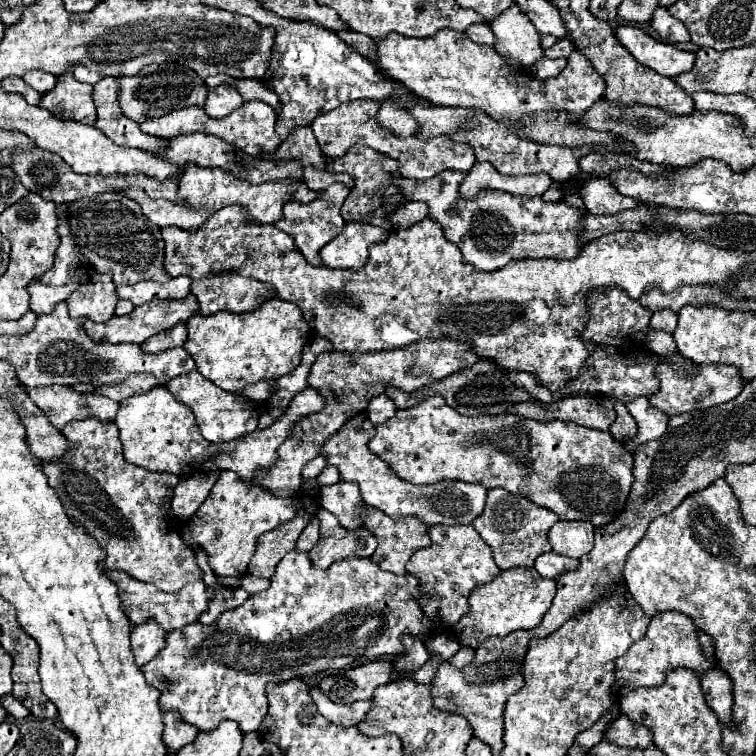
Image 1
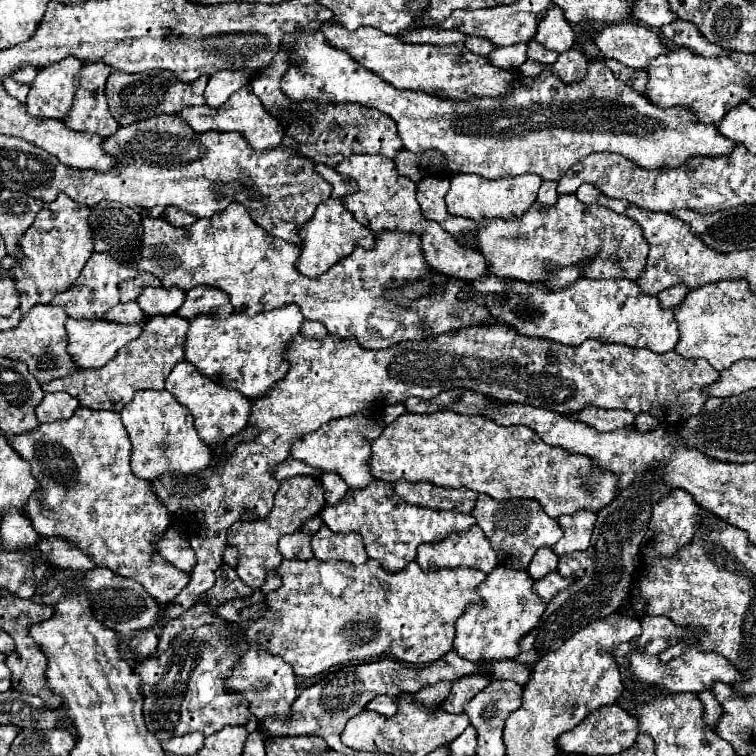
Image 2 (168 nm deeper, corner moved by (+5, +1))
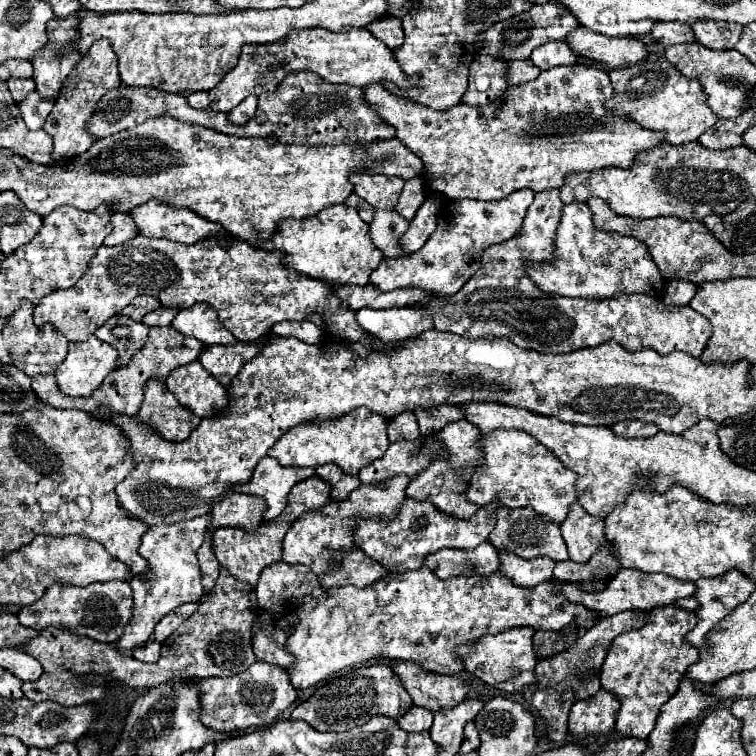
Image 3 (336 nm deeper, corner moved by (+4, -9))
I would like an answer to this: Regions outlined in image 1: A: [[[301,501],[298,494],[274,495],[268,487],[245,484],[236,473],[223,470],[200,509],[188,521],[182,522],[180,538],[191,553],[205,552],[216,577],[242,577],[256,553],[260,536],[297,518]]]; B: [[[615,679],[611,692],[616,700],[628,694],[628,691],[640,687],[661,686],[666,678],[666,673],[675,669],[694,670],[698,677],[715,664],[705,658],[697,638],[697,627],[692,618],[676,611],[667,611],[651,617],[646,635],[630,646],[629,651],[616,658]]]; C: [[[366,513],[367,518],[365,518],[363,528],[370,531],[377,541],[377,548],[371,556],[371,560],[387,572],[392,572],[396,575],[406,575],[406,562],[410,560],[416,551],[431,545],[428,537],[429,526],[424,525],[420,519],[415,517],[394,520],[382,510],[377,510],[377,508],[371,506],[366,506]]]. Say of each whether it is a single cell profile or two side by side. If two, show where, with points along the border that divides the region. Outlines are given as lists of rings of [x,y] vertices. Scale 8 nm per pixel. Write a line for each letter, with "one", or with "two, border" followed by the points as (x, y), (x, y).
A: one
B: one
C: one

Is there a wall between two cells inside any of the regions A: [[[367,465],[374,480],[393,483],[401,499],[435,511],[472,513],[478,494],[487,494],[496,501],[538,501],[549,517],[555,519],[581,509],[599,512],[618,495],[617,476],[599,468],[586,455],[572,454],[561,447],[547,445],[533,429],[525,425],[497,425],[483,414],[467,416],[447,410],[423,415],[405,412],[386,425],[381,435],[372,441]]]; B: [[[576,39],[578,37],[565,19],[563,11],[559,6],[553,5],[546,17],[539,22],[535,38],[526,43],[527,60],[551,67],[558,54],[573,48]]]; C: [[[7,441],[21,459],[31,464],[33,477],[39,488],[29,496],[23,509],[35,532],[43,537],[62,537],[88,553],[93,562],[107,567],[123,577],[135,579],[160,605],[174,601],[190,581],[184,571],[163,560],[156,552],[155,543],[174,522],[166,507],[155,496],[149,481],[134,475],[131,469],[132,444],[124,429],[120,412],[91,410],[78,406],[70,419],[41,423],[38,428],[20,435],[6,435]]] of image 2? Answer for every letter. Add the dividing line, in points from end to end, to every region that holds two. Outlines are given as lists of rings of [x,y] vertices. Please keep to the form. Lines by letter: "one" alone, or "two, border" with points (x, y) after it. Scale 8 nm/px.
A: two, border (394, 484), (402, 479), (412, 482), (428, 480), (441, 486), (465, 487), (477, 494)
B: two, border (534, 40), (549, 51), (554, 51), (557, 54)
C: one

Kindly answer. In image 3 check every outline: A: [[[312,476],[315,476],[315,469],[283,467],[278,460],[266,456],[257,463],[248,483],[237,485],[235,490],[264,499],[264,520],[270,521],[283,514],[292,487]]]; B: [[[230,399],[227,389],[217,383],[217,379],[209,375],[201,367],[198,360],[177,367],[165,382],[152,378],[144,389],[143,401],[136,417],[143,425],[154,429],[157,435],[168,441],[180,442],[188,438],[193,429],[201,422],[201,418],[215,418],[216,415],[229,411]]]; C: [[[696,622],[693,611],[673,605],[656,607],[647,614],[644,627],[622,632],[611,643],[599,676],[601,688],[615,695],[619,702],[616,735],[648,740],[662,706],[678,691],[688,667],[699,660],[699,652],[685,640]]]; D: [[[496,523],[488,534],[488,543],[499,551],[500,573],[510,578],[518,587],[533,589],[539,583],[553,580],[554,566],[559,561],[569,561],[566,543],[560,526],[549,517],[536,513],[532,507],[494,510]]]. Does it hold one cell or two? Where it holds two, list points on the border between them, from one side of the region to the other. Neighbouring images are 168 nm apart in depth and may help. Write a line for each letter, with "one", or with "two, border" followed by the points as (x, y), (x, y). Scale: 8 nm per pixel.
A: one
B: two, border (165, 382), (165, 386), (175, 398), (200, 418)
C: one
D: two, border (499, 551), (507, 550), (527, 559), (545, 555), (555, 562)

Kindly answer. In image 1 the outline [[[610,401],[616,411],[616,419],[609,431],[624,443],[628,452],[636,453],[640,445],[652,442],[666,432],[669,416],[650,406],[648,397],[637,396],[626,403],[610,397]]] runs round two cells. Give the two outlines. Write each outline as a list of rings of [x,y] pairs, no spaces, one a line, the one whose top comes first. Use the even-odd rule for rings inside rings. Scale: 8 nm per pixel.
[[[637,396],[626,402],[625,406],[637,425],[636,436],[624,443],[628,452],[636,453],[640,445],[652,442],[666,432],[669,416],[650,406],[648,397]]]
[[[610,397],[610,401],[612,401],[613,410],[616,411],[616,419],[614,419],[614,423],[610,425],[609,431],[619,442],[626,443],[629,438],[636,436],[636,422],[634,418],[632,418],[632,415],[630,415],[630,412],[628,412],[625,403],[613,397]]]

